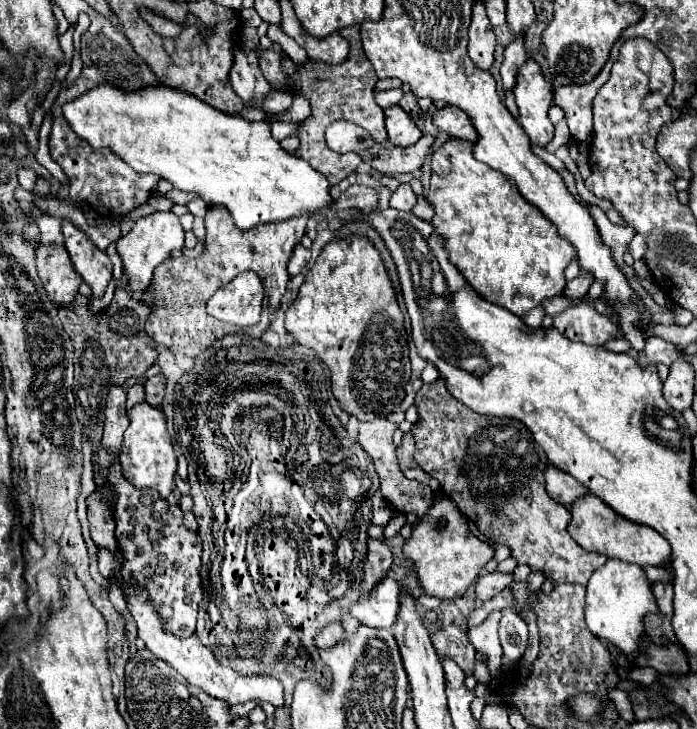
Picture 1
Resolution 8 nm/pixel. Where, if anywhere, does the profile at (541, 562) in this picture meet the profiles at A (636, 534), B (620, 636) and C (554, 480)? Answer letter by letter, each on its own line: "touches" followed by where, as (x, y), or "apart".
A: touches (577, 542)
B: touches (594, 571)
C: touches (547, 490)

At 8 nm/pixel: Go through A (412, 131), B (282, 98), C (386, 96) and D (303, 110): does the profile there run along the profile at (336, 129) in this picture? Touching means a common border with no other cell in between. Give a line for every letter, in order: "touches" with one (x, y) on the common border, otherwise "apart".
A: touches (406, 145)
B: apart
C: apart
D: apart

